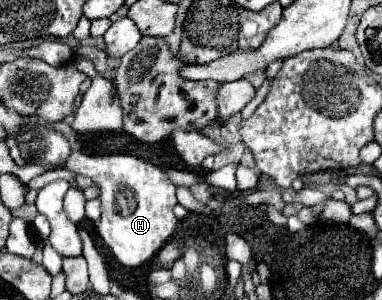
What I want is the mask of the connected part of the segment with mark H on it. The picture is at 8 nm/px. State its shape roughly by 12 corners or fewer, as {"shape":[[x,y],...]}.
{"shape":[[71,152],[101,188],[97,230],[123,266],[177,228],[175,184],[129,154]]}

